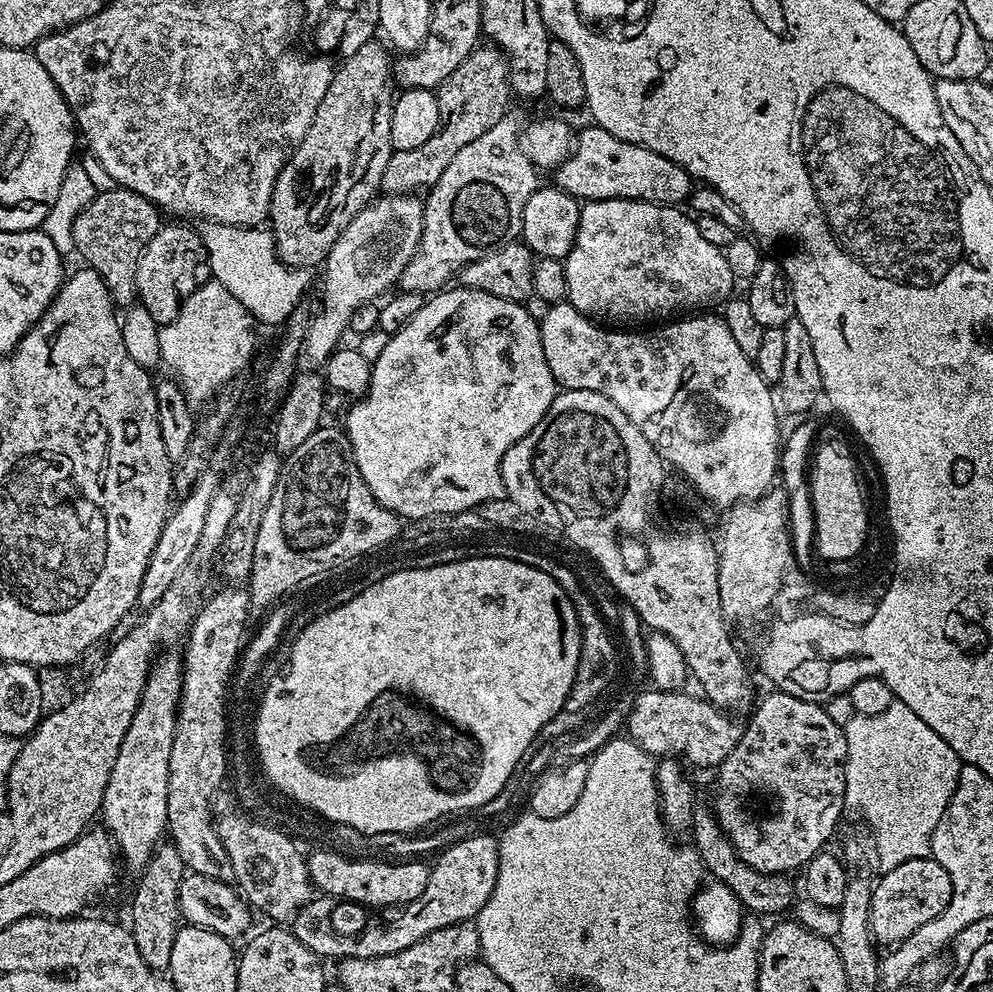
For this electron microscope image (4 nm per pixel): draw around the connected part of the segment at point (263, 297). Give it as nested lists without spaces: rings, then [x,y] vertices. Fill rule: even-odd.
[[[199,221],[196,229],[205,244],[211,277],[226,287],[226,290],[234,295],[234,298],[237,298],[242,306],[246,307],[247,312],[257,323],[262,322],[270,326],[283,325],[290,313],[304,298],[303,294],[312,282],[313,269],[289,268],[277,258],[273,236],[269,229],[260,226],[238,227],[235,224],[224,224],[216,221]]]

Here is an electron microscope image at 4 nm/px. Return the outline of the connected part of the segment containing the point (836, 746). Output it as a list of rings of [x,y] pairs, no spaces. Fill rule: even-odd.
[[[779,690],[769,691],[769,696],[764,701],[755,705],[751,713],[752,721],[748,720],[744,725],[744,733],[741,741],[735,746],[727,758],[720,764],[716,776],[716,804],[714,803],[714,815],[720,829],[724,831],[729,842],[734,846],[734,850],[750,866],[759,872],[775,872],[777,874],[792,874],[792,871],[803,869],[804,865],[819,852],[825,851],[828,839],[836,832],[836,823],[840,820],[840,815],[846,812],[844,806],[844,795],[846,794],[846,738],[843,728],[838,727],[831,720],[830,714],[826,714],[819,703],[794,698],[790,694]]]

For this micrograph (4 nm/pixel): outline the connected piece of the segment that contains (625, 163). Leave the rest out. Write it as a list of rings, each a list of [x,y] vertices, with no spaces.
[[[589,126],[579,129],[571,154],[555,169],[554,184],[580,202],[590,200],[644,200],[647,204],[680,206],[692,195],[694,181],[688,172],[670,158],[654,154],[641,144],[614,138],[606,130]]]

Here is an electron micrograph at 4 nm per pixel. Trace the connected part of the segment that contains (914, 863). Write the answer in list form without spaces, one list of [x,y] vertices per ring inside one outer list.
[[[926,856],[902,862],[902,866],[894,866],[894,870],[884,872],[881,877],[875,881],[870,906],[872,939],[880,946],[895,946],[910,938],[910,934],[930,922],[930,918],[942,914],[952,897],[950,874],[942,870],[937,860]]]

